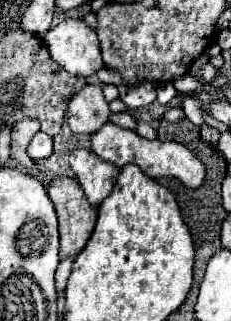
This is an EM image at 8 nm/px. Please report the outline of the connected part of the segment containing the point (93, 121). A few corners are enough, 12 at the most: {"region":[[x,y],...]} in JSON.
{"region":[[96,85],[70,99],[66,121],[74,133],[96,133],[110,105]]}

